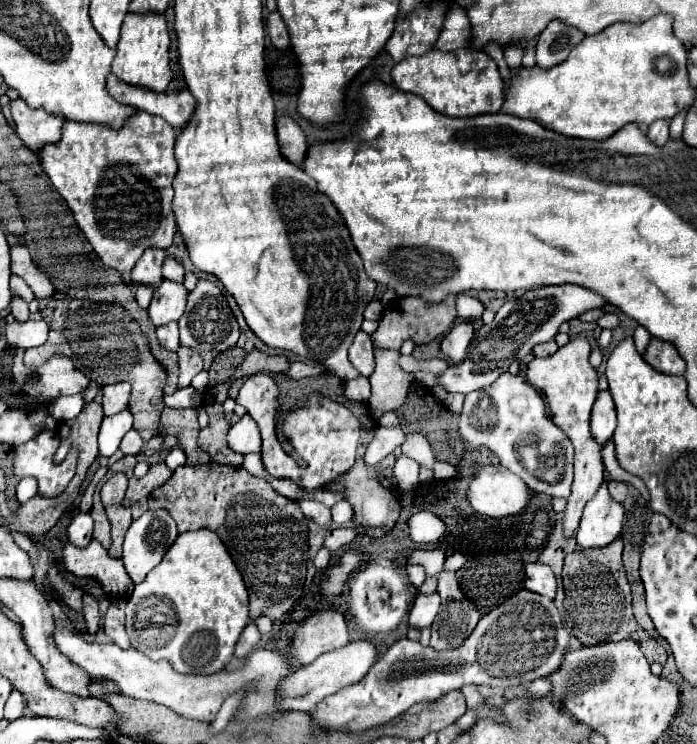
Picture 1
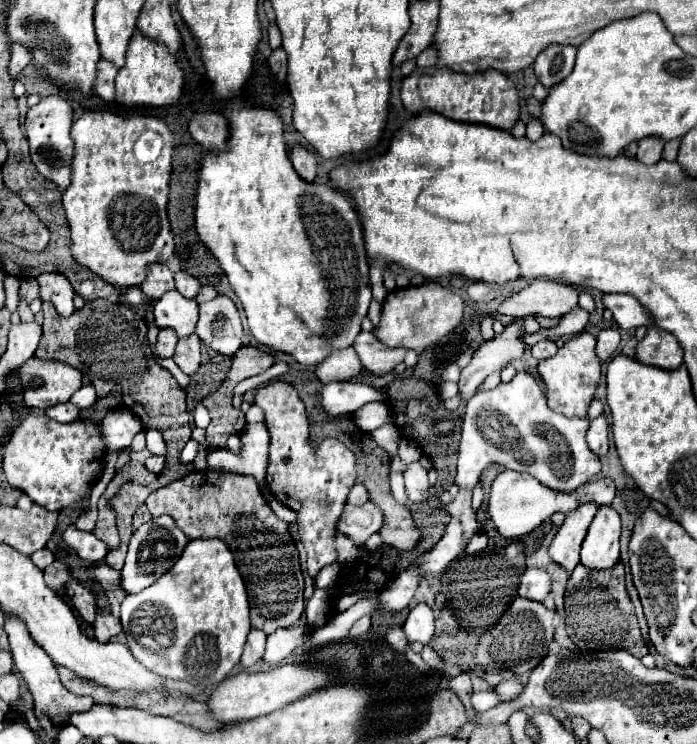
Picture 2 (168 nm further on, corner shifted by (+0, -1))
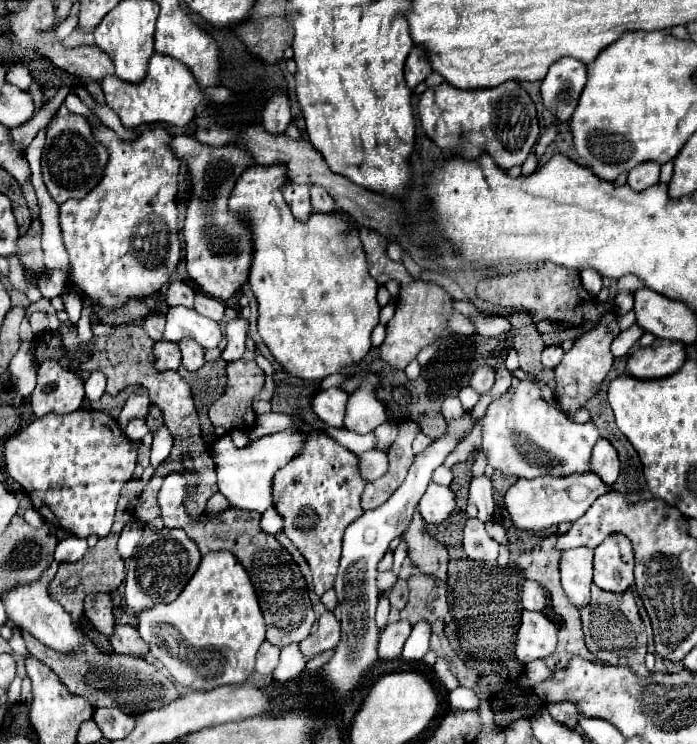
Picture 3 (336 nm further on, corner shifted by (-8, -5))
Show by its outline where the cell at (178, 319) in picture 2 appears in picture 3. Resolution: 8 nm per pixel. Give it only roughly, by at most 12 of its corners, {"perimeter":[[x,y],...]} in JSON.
{"perimeter":[[171,308],[161,340],[191,336],[203,348],[223,340],[221,324],[189,308]]}

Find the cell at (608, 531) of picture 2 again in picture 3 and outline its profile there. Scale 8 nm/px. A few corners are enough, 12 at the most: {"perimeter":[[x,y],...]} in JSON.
{"perimeter":[[625,536],[595,548],[593,582],[607,592],[633,588],[633,548]]}

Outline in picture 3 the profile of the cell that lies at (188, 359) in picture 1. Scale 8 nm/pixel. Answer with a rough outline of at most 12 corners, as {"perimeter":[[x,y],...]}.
{"perimeter":[[183,338],[177,342],[187,370],[199,370],[205,356],[203,348]]}

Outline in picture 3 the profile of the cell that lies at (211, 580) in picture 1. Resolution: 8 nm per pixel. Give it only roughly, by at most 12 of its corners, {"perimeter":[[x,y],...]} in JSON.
{"perimeter":[[229,552],[137,618],[179,686],[243,684],[265,620]]}

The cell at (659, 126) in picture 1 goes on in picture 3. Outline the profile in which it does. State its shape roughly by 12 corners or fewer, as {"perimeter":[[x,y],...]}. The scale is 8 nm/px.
{"perimeter":[[641,164],[627,174],[627,186],[641,192],[659,182],[659,164]]}

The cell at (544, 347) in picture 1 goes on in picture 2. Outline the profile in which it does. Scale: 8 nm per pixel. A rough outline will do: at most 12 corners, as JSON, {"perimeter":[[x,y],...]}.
{"perimeter":[[541,340],[531,348],[537,360],[549,358],[557,352],[553,340]]}

